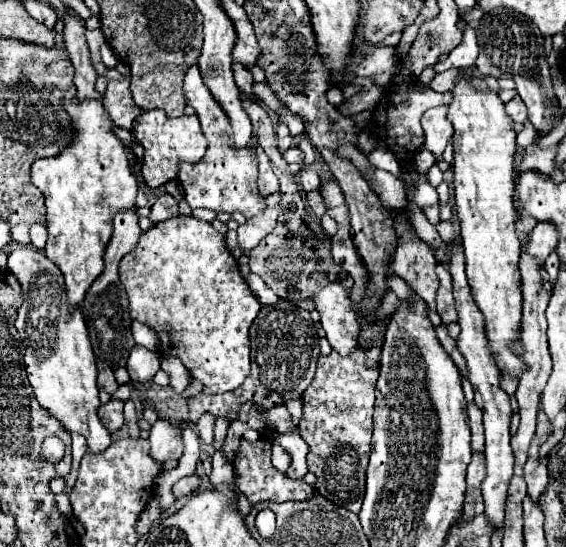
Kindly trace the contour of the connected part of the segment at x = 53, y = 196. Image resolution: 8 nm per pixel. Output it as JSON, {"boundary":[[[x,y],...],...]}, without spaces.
{"boundary":[[[68,99],[64,109],[70,115],[72,141],[56,155],[32,163],[32,183],[46,199],[48,243],[44,253],[58,265],[66,279],[68,303],[80,305],[88,285],[104,269],[104,245],[112,235],[112,217],[136,201],[138,181],[130,169],[130,149],[116,137],[114,121],[102,99]]]}

